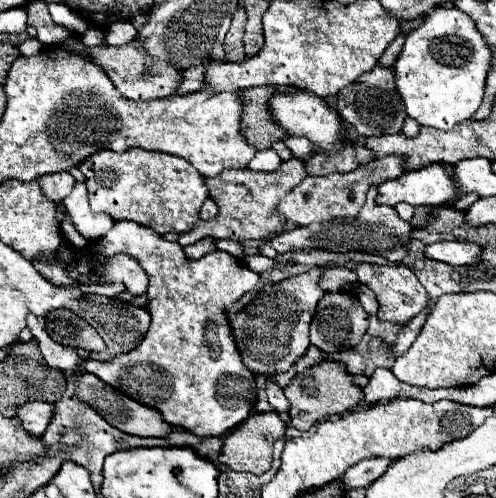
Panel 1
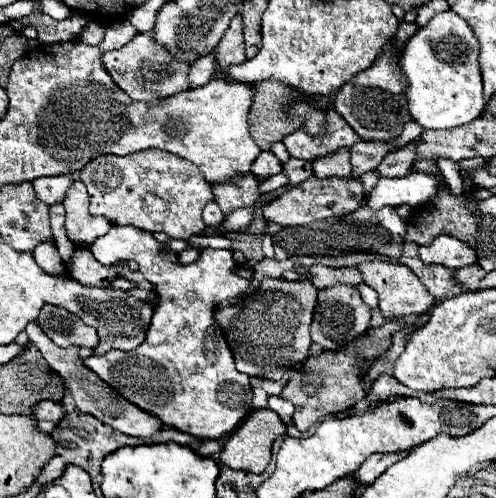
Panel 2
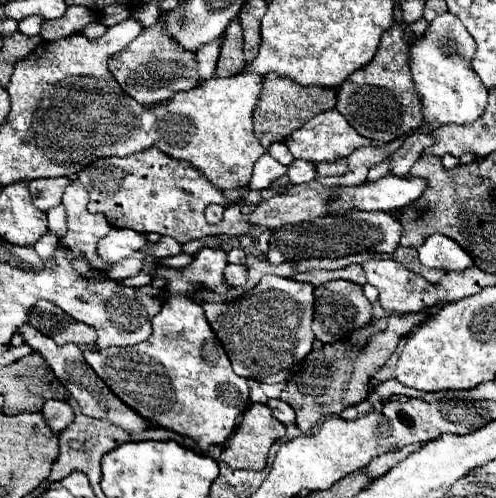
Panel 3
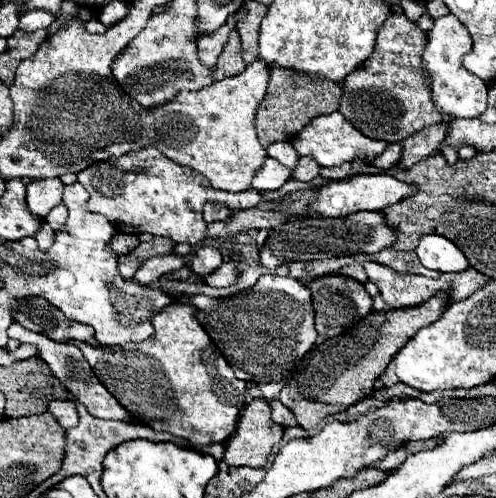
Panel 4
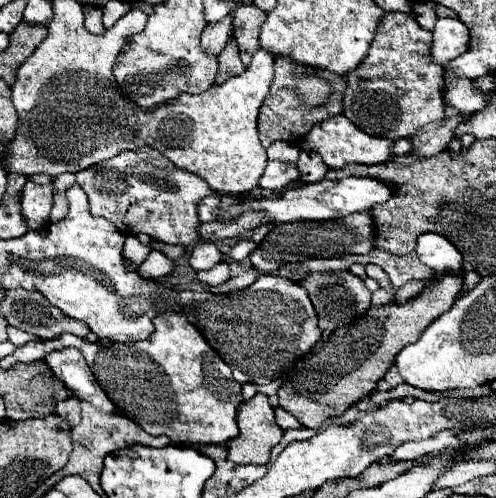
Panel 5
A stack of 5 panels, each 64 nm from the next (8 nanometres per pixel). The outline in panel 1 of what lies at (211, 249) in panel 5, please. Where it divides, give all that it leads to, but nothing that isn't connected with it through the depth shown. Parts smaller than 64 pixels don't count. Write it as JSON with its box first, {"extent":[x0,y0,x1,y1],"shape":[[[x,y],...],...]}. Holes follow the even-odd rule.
{"extent":[82,222,258,438],"shape":[[[116,222],[108,234],[96,240],[96,246],[106,258],[122,252],[138,260],[138,264],[144,268],[150,280],[148,312],[152,316],[152,324],[138,348],[104,362],[86,360],[82,362],[82,368],[94,376],[100,376],[102,382],[124,392],[132,400],[158,410],[170,426],[186,428],[200,438],[222,436],[224,432],[244,422],[256,404],[256,382],[254,374],[248,372],[240,360],[236,342],[232,340],[232,332],[226,324],[226,314],[228,306],[238,302],[258,284],[258,274],[242,266],[238,258],[221,250],[206,254],[198,260],[188,260],[180,244],[166,242],[160,234],[152,232],[152,228],[144,228],[132,222]]]}

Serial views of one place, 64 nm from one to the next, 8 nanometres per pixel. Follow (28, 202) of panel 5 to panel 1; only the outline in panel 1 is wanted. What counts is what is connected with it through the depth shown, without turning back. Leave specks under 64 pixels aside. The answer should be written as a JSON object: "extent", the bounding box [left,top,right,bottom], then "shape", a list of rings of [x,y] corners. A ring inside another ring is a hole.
{"extent":[38,172,76,202],"shape":[[[56,172],[52,176],[40,176],[38,184],[44,196],[48,196],[52,202],[62,202],[64,196],[68,196],[68,192],[74,188],[76,180],[70,172]]]}

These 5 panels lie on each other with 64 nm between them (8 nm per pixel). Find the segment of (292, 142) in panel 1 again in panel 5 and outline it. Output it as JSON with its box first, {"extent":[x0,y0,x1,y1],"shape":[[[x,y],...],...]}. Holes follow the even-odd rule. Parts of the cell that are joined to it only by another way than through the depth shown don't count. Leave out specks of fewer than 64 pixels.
{"extent":[300,116,394,170],"shape":[[[334,116],[332,120],[326,120],[322,124],[318,124],[318,128],[312,128],[312,132],[308,132],[306,140],[300,142],[302,150],[312,150],[318,152],[324,160],[324,164],[332,170],[340,170],[346,164],[380,164],[380,162],[388,162],[392,158],[392,148],[394,142],[386,140],[386,138],[376,138],[376,136],[368,136],[366,132],[362,132],[360,128],[356,128],[346,116]]]}

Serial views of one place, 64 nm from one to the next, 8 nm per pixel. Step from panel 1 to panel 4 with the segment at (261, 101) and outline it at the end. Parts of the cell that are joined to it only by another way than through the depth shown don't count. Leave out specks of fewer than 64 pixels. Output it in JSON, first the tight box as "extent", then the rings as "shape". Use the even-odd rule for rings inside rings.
{"extent":[256,66,342,148],"shape":[[[274,66],[270,84],[268,84],[268,94],[256,112],[256,132],[258,132],[260,144],[268,148],[272,142],[292,140],[292,136],[296,136],[316,116],[336,112],[340,108],[340,94],[342,94],[340,82],[328,84],[328,80],[314,78],[314,76],[304,78],[304,74],[292,72],[290,68]]]}

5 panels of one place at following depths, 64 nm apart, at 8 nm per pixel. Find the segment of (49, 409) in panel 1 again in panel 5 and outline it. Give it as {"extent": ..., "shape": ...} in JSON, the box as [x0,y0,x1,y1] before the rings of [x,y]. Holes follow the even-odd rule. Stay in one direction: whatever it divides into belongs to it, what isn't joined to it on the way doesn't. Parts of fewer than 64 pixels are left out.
{"extent":[56,396,80,426],"shape":[[[70,396],[66,400],[62,400],[60,404],[56,404],[56,414],[64,420],[70,422],[70,426],[76,426],[80,422],[80,400]]]}

